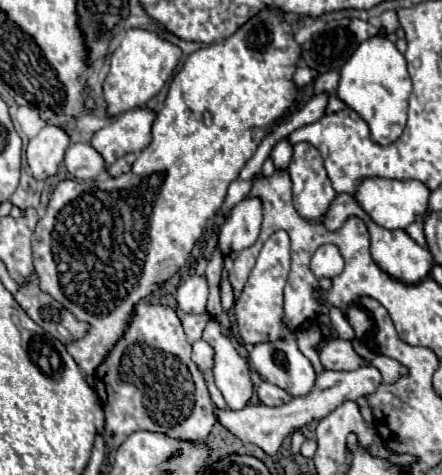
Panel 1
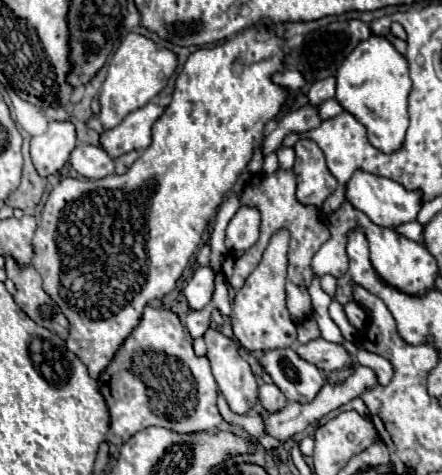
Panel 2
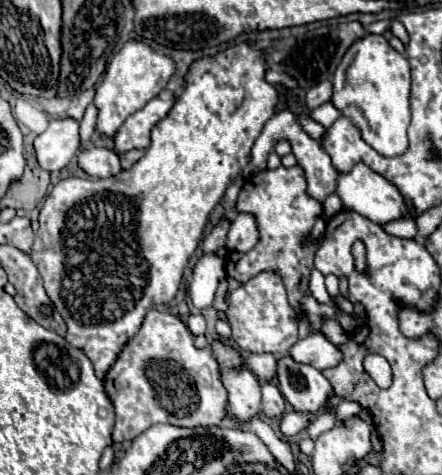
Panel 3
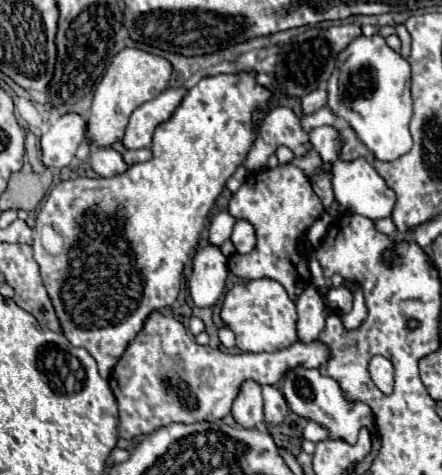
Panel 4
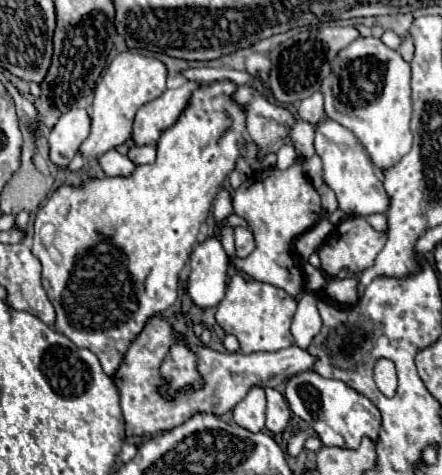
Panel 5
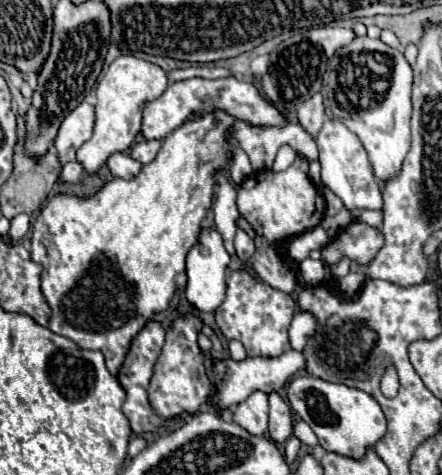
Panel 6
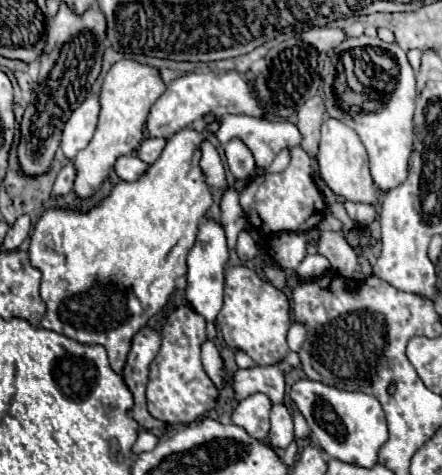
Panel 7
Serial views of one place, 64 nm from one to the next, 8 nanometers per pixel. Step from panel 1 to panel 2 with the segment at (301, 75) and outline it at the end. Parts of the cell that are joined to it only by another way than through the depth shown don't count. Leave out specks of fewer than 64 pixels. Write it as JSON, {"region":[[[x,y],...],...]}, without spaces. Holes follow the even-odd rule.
{"region":[[[284,69],[284,71],[277,72],[272,76],[273,82],[280,82],[280,86],[284,86],[290,91],[299,90],[306,83],[304,76],[296,70]]]}

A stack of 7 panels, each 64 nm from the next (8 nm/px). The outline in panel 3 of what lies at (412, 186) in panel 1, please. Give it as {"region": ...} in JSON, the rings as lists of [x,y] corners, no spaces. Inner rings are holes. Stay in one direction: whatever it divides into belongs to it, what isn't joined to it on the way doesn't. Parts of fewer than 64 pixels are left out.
{"region":[[[358,164],[358,166],[354,166],[352,172],[348,172],[344,176],[338,176],[338,190],[336,192],[342,198],[344,208],[352,208],[354,212],[360,212],[362,216],[370,218],[376,224],[386,224],[386,222],[400,220],[404,216],[414,214],[412,204],[400,194],[400,190],[392,182],[388,182],[384,176],[372,172],[364,164]]]}

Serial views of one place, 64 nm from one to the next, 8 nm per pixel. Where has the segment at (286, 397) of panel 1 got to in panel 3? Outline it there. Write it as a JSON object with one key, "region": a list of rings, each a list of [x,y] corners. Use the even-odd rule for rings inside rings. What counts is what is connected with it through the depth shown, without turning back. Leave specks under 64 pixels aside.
{"region":[[[274,384],[262,386],[262,410],[270,418],[276,418],[276,416],[280,416],[280,412],[286,410],[286,400]]]}

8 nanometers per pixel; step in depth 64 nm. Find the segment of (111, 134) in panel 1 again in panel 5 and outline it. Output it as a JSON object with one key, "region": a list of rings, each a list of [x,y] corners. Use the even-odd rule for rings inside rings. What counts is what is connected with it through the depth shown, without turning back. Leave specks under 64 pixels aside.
{"region":[[[186,82],[180,88],[166,90],[152,102],[144,104],[134,116],[134,124],[132,124],[134,144],[138,146],[154,144],[160,138],[160,132],[176,122],[176,116],[180,116],[180,112],[188,104],[188,96],[198,86],[200,86],[198,82]]]}

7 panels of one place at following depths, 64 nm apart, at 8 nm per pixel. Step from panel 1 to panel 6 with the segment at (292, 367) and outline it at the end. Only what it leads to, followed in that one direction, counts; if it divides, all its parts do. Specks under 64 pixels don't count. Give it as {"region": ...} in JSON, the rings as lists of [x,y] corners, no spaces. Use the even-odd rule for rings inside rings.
{"region":[[[296,376],[286,390],[292,410],[314,430],[320,446],[326,452],[340,452],[342,456],[364,456],[368,446],[374,446],[386,432],[386,418],[372,396],[358,388],[326,382],[316,376]]]}

